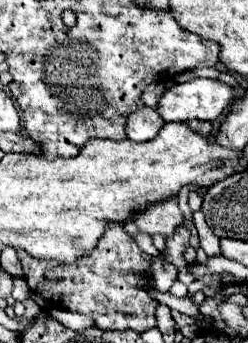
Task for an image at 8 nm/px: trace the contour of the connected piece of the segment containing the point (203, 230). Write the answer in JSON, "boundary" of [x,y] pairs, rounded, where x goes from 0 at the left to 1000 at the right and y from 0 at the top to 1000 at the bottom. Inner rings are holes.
{"boundary":[[[782,615],[782,656],[798,668],[798,691],[806,691],[806,720],[831,732],[831,743],[887,743],[887,714],[879,714],[879,691],[847,673],[847,662],[823,644],[815,615]]]}

